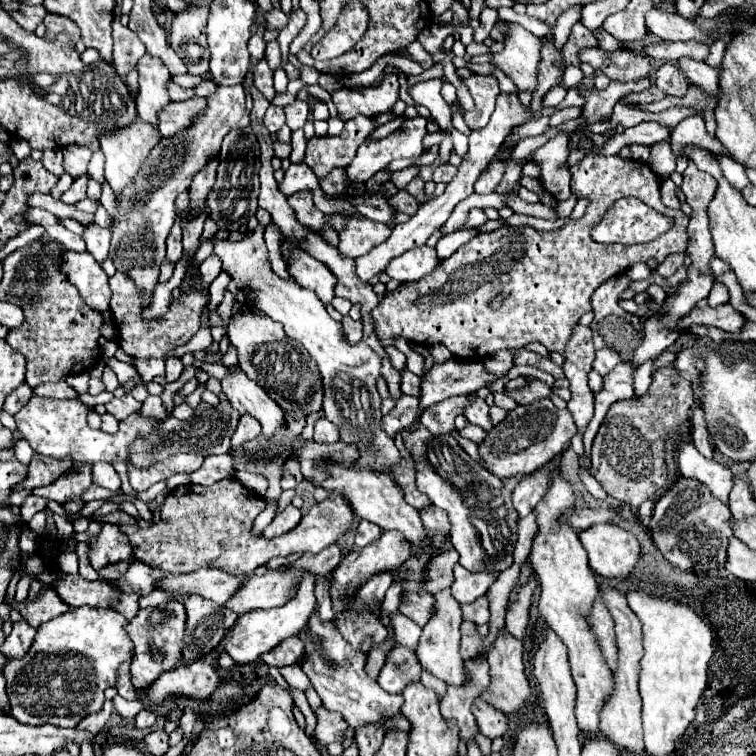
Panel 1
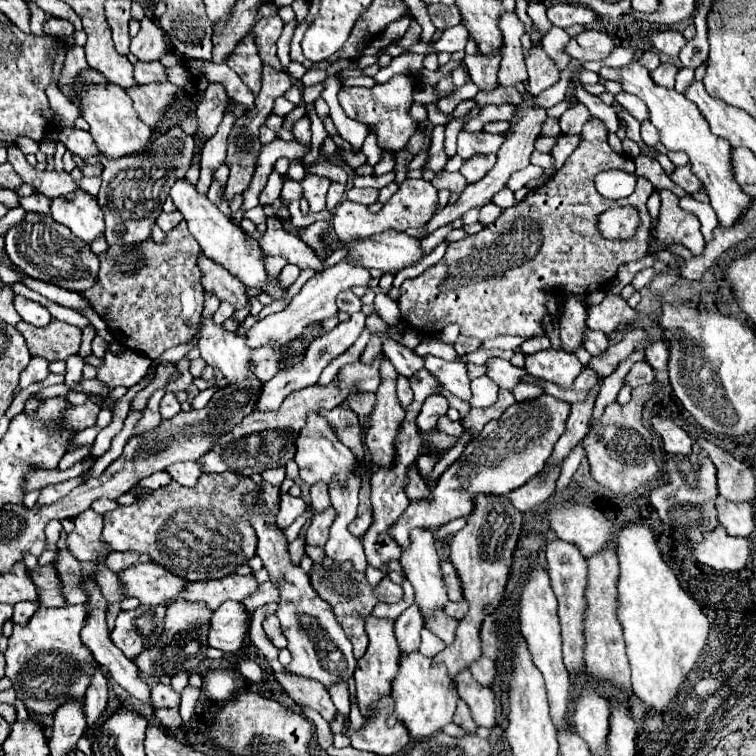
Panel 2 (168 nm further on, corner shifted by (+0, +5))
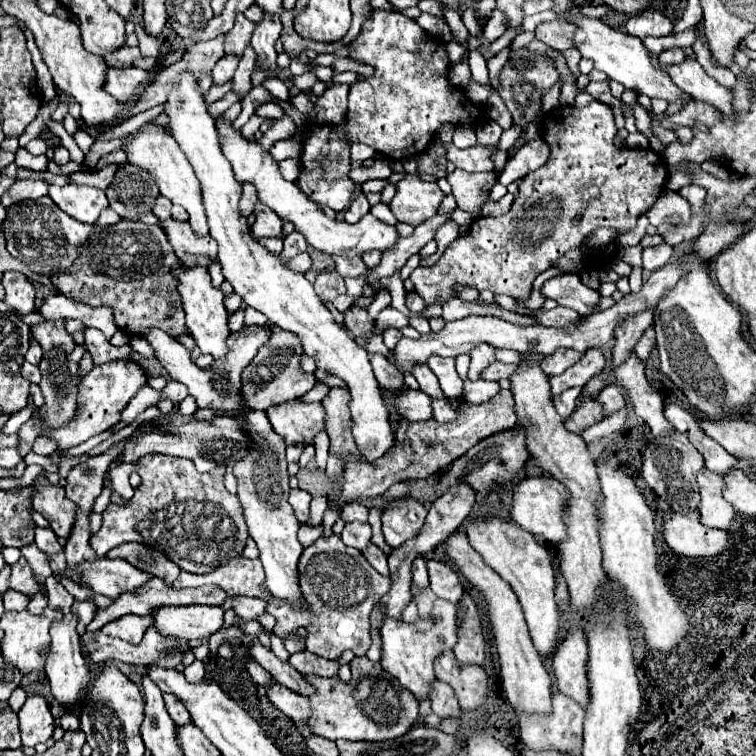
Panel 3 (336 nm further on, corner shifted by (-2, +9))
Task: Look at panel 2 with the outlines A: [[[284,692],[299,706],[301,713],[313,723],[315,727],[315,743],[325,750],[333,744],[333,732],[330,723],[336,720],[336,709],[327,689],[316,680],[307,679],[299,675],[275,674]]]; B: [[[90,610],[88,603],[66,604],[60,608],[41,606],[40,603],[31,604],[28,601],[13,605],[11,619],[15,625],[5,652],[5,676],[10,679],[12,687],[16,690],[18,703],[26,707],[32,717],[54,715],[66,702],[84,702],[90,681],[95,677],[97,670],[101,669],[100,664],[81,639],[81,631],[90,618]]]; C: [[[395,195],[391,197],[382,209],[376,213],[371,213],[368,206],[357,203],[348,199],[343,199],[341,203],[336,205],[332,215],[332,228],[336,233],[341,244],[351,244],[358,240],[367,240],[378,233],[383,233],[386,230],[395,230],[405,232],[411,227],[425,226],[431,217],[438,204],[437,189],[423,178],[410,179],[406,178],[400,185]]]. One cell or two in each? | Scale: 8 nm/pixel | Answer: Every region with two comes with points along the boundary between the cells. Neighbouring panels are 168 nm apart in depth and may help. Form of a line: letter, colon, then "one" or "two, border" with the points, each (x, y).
A: two, border (301, 706), (306, 706), (318, 712), (329, 723)
B: two, border (40, 605), (25, 625), (15, 624)
C: one

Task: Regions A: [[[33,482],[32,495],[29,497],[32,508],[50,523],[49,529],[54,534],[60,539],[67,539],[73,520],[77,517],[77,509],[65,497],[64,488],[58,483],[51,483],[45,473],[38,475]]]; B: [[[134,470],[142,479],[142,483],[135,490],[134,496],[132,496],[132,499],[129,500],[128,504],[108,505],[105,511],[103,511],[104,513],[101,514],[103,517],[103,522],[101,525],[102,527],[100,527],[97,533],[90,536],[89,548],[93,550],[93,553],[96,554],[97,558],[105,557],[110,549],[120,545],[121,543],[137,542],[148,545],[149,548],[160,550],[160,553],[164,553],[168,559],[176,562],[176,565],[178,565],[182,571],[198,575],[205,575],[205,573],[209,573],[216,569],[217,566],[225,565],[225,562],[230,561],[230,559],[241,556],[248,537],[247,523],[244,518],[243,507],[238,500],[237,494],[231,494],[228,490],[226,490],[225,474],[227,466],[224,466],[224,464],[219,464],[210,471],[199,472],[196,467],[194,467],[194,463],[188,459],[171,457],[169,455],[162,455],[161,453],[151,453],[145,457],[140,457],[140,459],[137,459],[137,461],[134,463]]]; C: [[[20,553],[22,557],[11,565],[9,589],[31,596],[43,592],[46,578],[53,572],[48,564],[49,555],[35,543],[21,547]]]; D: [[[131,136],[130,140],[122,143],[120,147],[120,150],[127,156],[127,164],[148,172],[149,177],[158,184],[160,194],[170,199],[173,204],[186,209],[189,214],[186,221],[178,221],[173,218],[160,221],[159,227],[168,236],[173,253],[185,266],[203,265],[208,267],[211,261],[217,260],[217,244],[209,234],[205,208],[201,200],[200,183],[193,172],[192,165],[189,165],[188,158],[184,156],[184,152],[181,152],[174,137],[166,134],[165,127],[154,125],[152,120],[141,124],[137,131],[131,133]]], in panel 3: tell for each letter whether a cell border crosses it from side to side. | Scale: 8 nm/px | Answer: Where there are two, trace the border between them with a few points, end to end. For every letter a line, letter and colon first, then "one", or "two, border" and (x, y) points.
A: one
B: one
C: two, border (22, 555), (30, 566), (34, 578), (43, 587)
D: two, border (187, 220), (191, 228), (198, 235), (209, 234)

